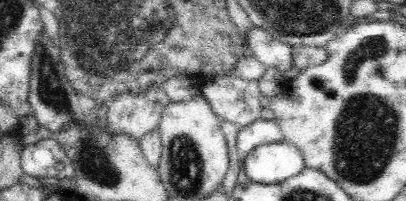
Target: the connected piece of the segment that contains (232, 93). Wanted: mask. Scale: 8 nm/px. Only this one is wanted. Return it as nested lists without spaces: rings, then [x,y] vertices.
[[[213,75],[201,85],[201,95],[211,103],[215,115],[225,123],[235,123],[241,129],[261,119],[259,81],[243,81],[241,77]]]

